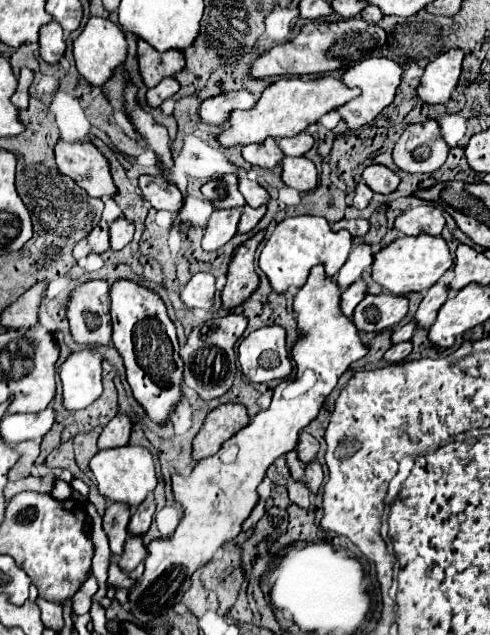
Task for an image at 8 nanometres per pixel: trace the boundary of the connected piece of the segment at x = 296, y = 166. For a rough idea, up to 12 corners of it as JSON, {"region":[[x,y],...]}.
{"region":[[285,157],[285,185],[301,193],[317,187],[319,173],[307,157]]}

